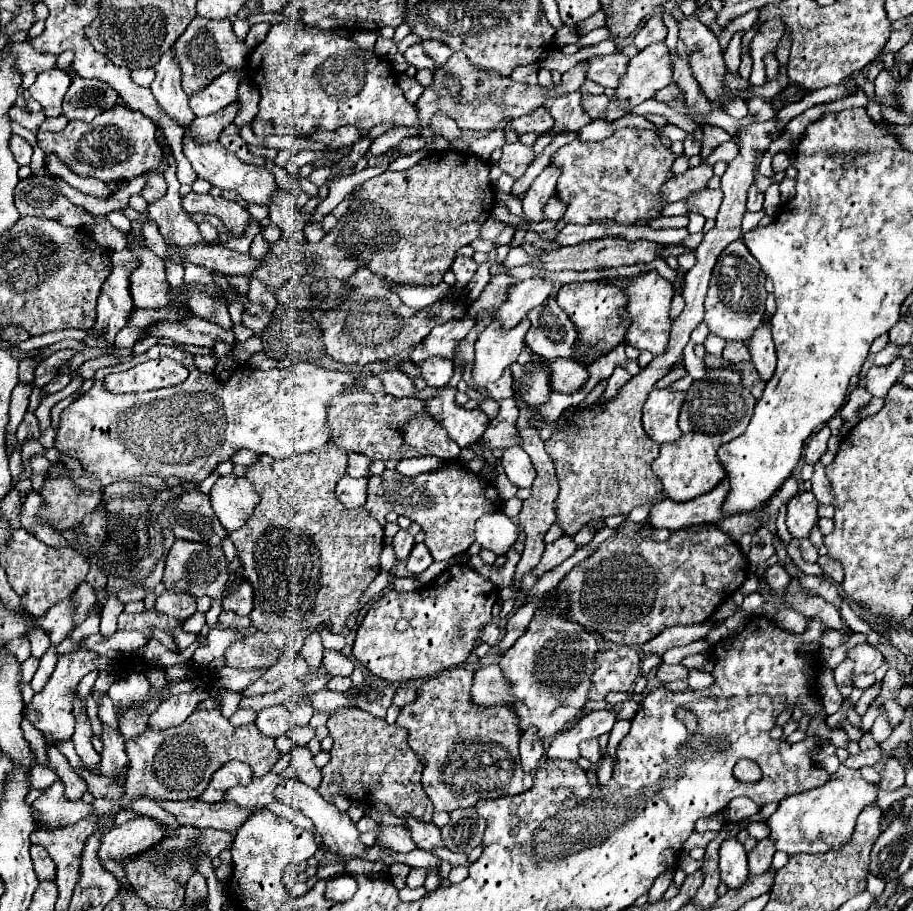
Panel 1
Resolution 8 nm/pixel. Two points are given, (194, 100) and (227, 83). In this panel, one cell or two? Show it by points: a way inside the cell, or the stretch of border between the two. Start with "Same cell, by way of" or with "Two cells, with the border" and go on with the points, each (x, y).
Same cell, by way of (208, 105), (224, 98)

